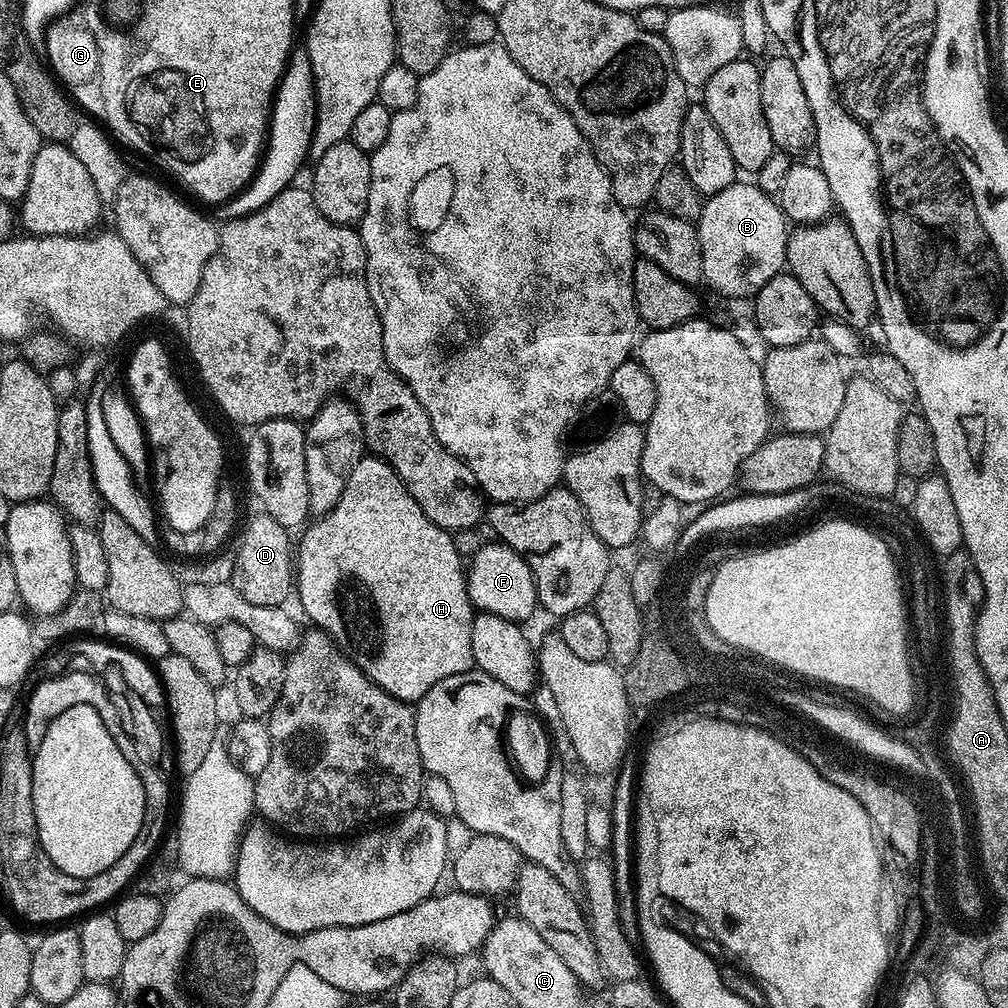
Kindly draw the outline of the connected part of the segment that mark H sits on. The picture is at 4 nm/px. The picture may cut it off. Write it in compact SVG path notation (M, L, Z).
M365 454L358 462L358 466L354 466L342 490L342 498L338 498L334 507L323 513L317 520L320 520L317 524L309 523L303 529L304 537L298 540L298 555L294 560L294 592L297 597L300 595L300 604L304 607L305 614L317 624L313 625L327 636L349 660L353 660L362 670L362 674L366 674L366 678L370 678L394 698L405 702L415 702L423 698L426 690L430 690L430 686L438 686L442 678L450 678L450 674L473 671L474 650L470 646L470 630L472 629L474 605L472 599L468 597L466 560L460 557L460 552L456 549L455 542L452 541L455 540L453 533L430 522L430 518L422 514L422 506L414 502L410 490L406 490L402 478L388 461L381 460L375 454Z

